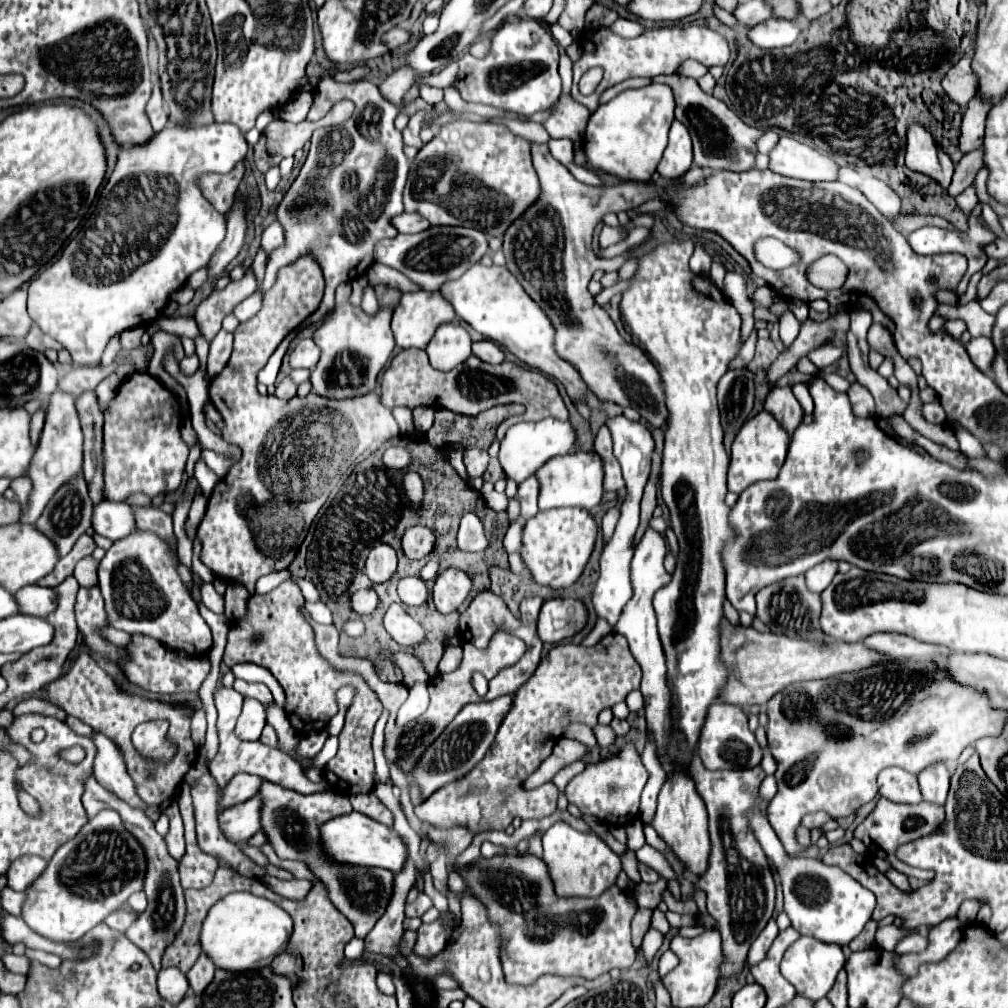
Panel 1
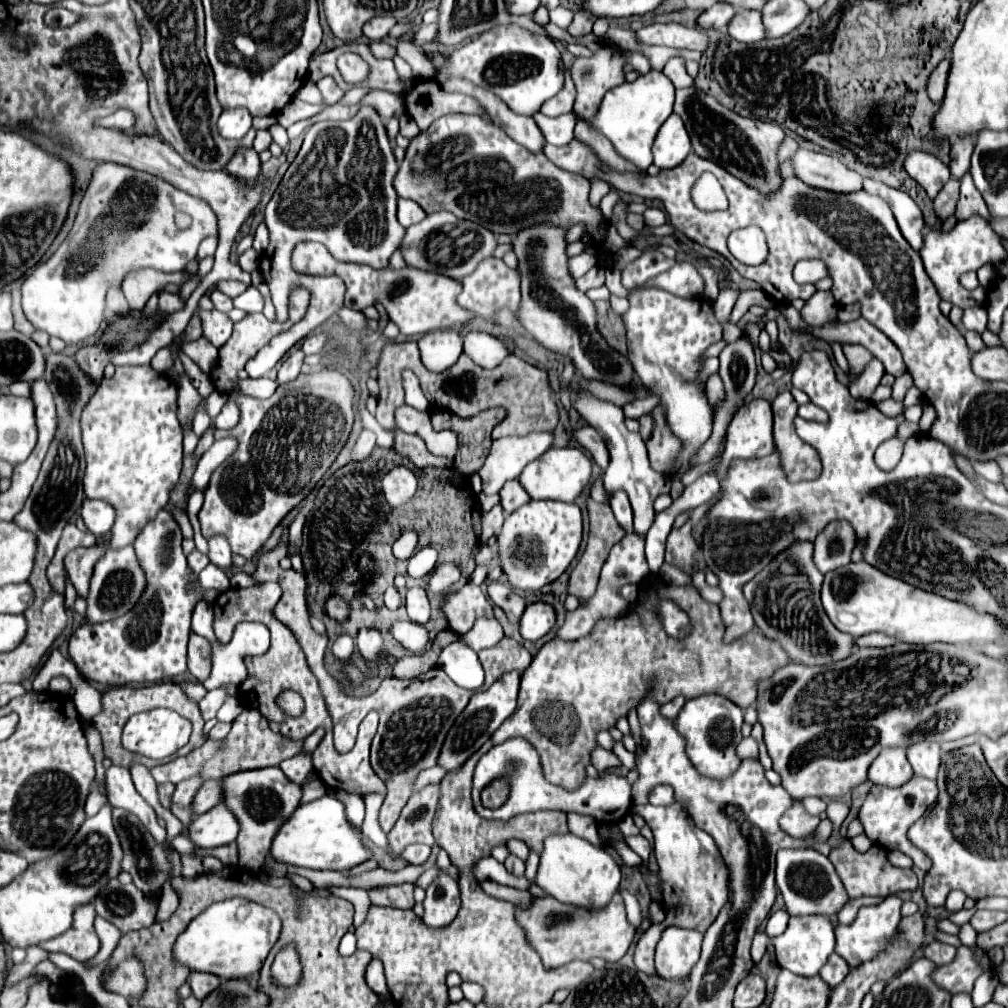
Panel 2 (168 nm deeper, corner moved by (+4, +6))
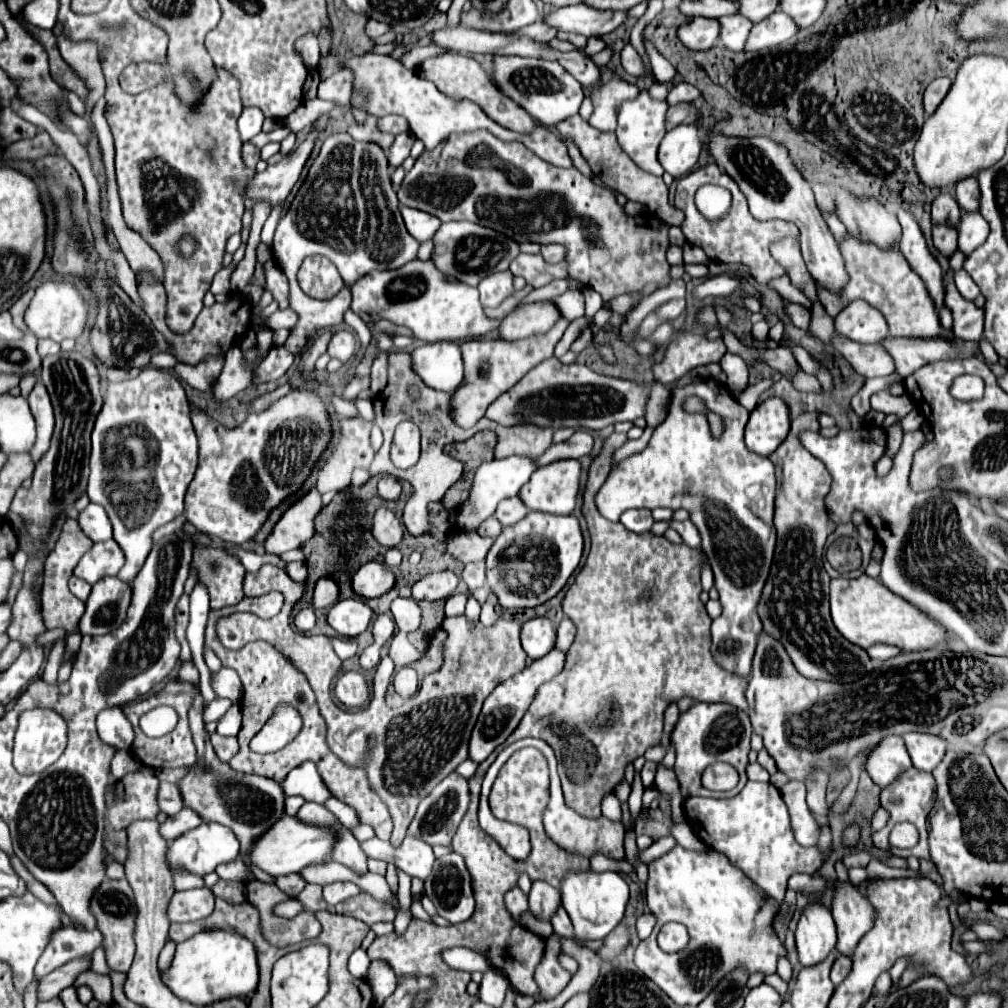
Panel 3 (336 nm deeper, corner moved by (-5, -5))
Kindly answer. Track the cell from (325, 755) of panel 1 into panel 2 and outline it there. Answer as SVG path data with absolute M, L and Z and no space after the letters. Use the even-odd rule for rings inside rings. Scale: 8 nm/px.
M296 754L294 758L286 760L280 764L282 772L286 774L286 778L298 786L302 786L306 782L306 776L308 772L312 770L312 762L310 762L310 754L302 756L302 754Z

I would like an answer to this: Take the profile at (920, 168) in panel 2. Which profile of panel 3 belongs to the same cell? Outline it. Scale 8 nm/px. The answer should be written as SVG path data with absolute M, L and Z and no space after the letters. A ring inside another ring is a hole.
M941 191L931 205L931 219L933 223L959 223L959 215L961 215L961 207L955 201L955 197L947 191Z

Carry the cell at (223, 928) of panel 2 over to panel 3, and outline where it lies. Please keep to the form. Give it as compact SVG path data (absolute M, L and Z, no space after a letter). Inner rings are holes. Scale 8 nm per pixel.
M201 931L177 945L171 969L163 973L163 983L173 989L179 999L185 999L197 1007L211 1005L215 999L245 997L259 985L255 945L235 931Z

